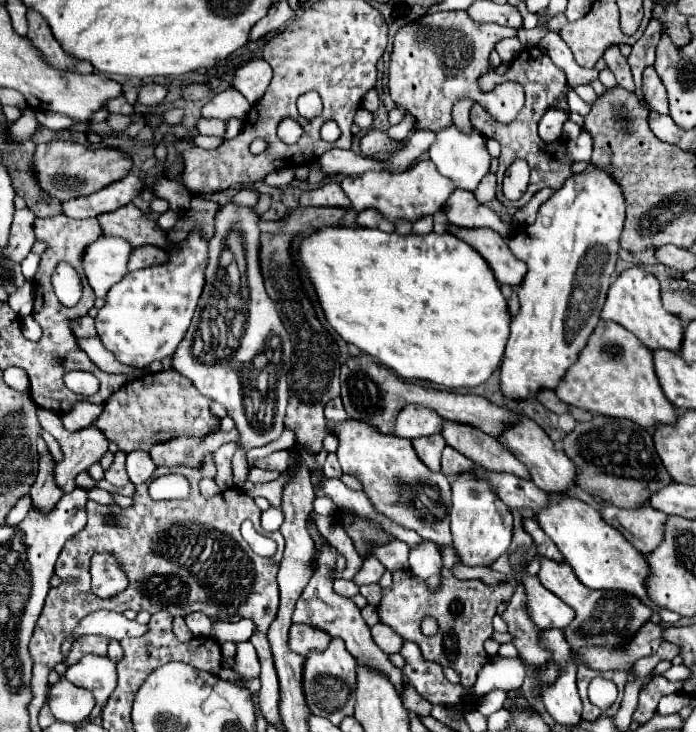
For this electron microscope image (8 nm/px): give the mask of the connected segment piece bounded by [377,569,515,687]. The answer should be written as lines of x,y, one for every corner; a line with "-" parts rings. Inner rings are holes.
405,569
393,573
393,587
383,589
383,599
377,607
377,613
381,623
393,627
403,639
417,643
425,659
453,667
461,677
461,685
473,687
479,669
489,661
483,643
493,633
491,619
497,613
497,607
513,597
513,591
515,587
507,581
497,585
485,585
479,579
459,581
449,569
441,571
439,589
429,591
423,579
413,575
413,571
-
425,615
433,615
439,621
439,633
433,637
425,637
419,629
419,623

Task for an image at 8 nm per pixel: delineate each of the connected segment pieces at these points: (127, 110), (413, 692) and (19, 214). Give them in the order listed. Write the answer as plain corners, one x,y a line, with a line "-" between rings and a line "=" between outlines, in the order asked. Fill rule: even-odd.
119,95
119,97
115,97
115,99
105,101
103,109
107,109
109,113
123,113
123,115
130,115
134,112
134,108
131,108
131,105
127,103
125,95
=
405,683
403,687
403,693
401,693
401,699
405,703
405,707
417,715
429,715
431,713
431,703
427,703
427,699
423,699
417,689
411,685
411,683
=
29,209
15,211
15,219
13,219
13,225
11,225
11,237
9,237
7,247
3,249
3,255
7,259
21,263
29,255
29,251
35,243
33,219
35,219
35,215

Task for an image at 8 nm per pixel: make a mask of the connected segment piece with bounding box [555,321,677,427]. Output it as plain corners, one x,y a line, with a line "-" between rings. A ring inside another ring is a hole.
599,321
591,333
587,345
579,353
575,365
571,365
565,377
555,387
557,397
563,403
579,409
595,411
599,415
631,419
641,427
655,427
659,423
675,423
677,409
663,395
653,369
653,351
613,321

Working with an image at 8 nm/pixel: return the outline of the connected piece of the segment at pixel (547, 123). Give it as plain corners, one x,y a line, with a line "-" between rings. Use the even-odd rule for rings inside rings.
569,87
565,89
563,97
559,99
559,103
555,107
551,107
541,123
539,123
539,137
547,143
553,143
553,141
559,141
561,139
561,129
563,129
563,123
567,121
569,117
569,109
567,109
567,91

